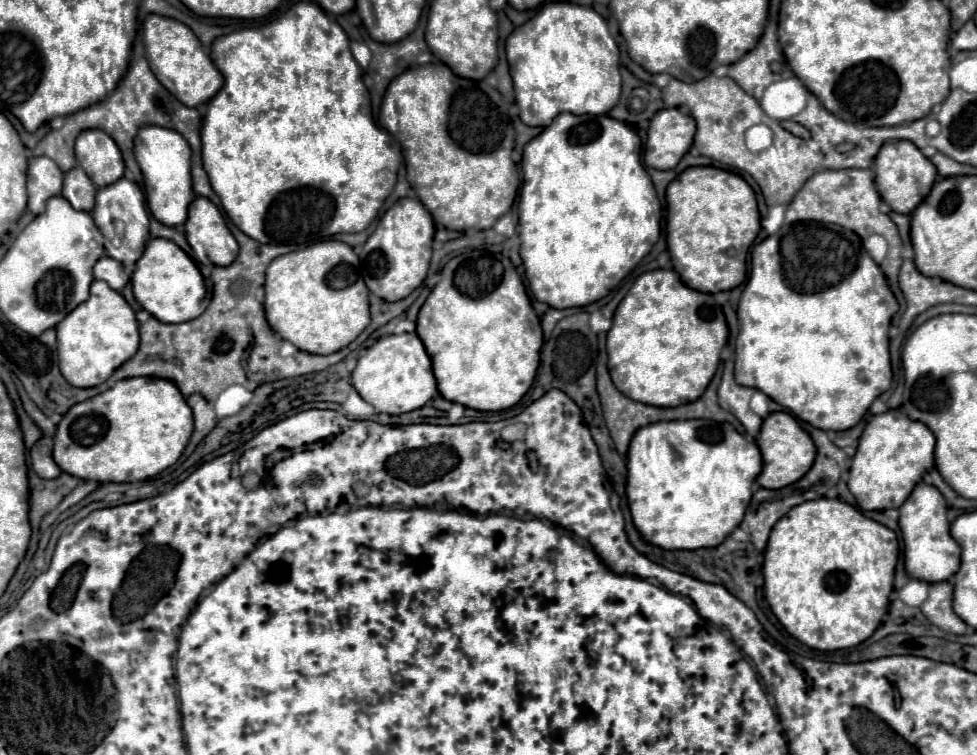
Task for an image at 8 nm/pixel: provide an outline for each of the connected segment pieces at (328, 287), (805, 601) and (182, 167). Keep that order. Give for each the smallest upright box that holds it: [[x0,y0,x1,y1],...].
[[265,240,369,354],[765,498,899,652],[135,126,193,226]]

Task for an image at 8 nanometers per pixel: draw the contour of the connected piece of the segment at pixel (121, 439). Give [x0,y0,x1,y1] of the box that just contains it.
[53,376,193,482]

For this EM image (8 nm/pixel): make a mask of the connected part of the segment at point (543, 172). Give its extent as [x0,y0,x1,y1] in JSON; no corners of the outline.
[519,112,665,308]

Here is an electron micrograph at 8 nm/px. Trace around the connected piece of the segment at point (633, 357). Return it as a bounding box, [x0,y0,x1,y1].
[606,270,727,406]

